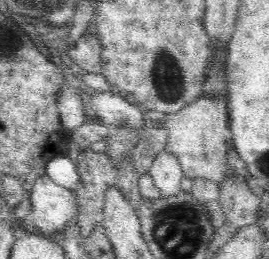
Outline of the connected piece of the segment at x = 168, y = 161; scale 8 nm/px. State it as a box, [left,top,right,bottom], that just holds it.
[148,150,183,198]

